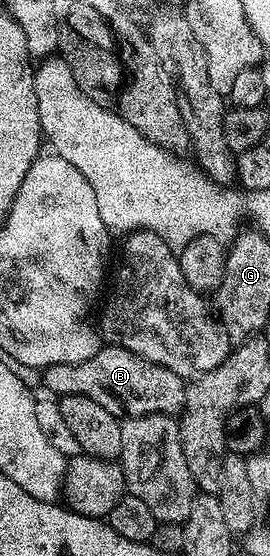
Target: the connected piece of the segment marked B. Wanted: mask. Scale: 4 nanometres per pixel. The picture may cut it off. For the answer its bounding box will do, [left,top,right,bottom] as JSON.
[43,344,186,416]

